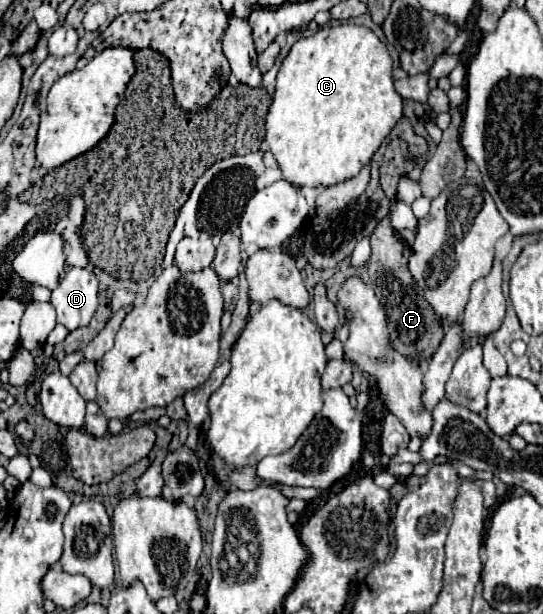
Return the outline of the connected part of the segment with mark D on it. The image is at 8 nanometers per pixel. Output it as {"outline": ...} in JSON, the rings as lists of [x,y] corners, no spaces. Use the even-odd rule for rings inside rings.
{"outline":[[[67,269],[59,287],[51,291],[51,305],[57,311],[57,323],[67,331],[75,331],[91,321],[97,311],[99,281],[93,271]]]}

